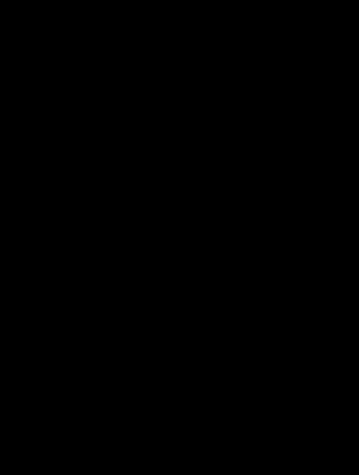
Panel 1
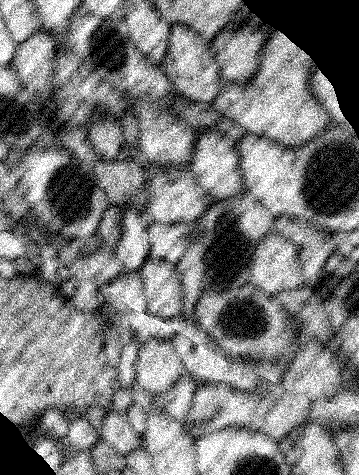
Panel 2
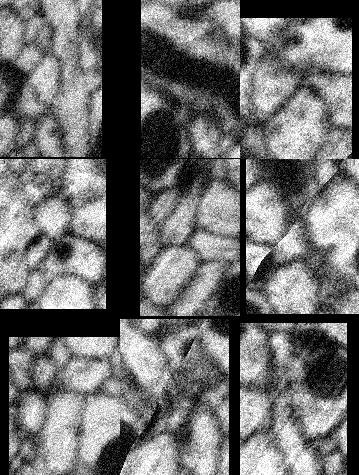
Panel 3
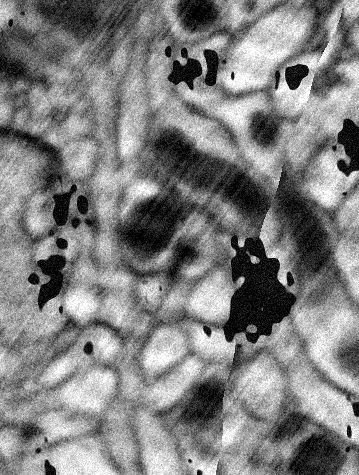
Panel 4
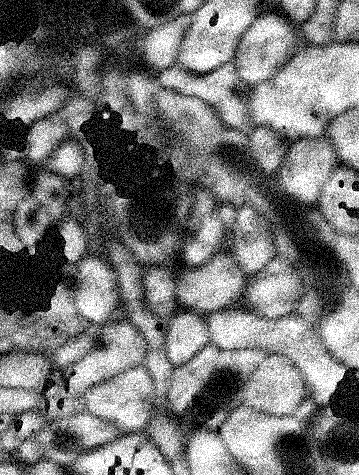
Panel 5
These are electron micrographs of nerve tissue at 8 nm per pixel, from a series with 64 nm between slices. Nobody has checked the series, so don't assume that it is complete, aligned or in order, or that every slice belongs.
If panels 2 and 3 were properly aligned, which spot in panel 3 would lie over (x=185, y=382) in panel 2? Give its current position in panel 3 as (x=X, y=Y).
(x=109, y=354)

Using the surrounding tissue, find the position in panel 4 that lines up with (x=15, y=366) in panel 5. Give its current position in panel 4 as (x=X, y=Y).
(x=0, y=355)

